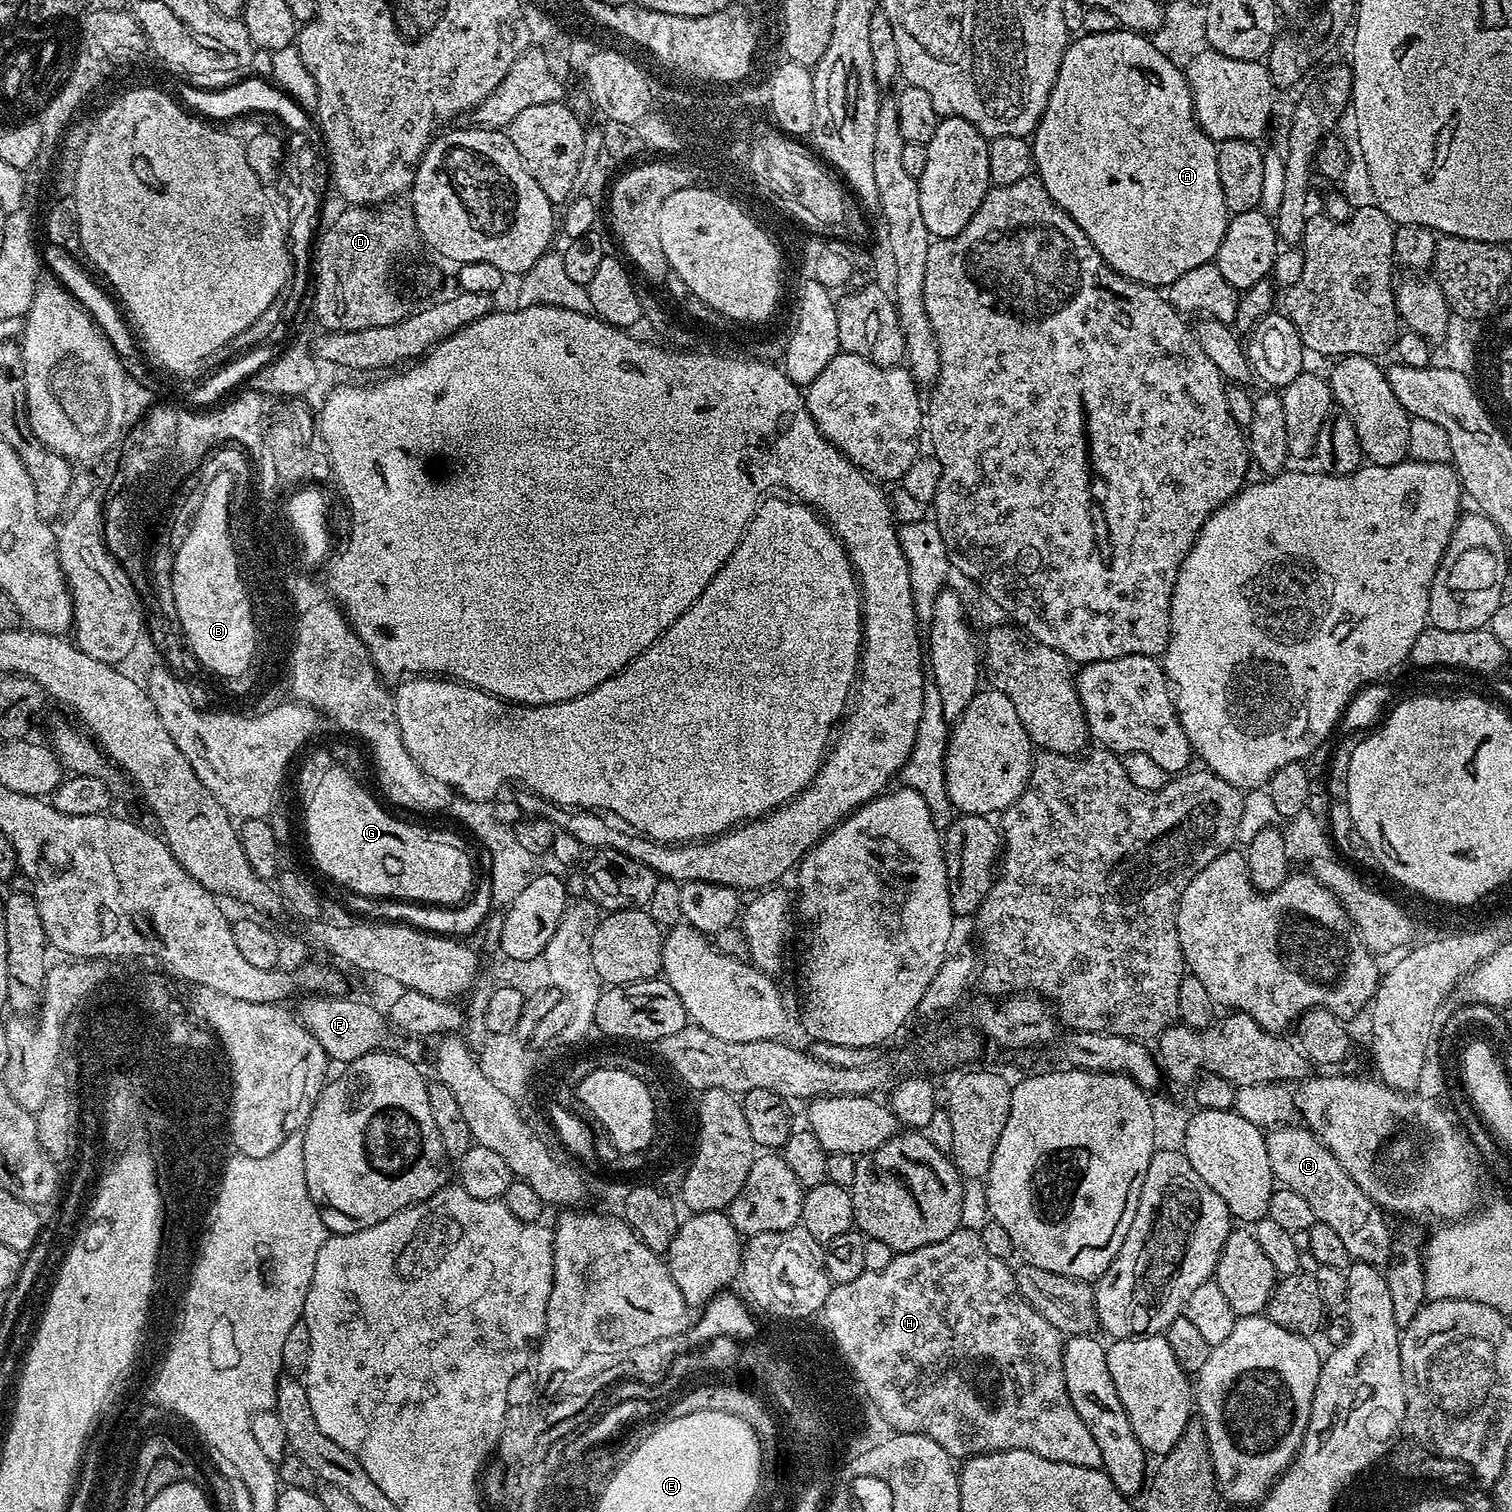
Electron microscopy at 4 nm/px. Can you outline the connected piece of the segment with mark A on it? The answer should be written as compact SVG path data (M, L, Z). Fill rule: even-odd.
M1133 30L1077 35L1062 54L1058 78L1050 90L1046 110L1036 123L1036 131L1032 133L1030 143L1034 172L1042 182L1046 194L1050 194L1052 201L1059 204L1066 214L1070 214L1074 222L1078 222L1078 226L1086 234L1086 238L1090 238L1098 254L1102 254L1104 261L1116 272L1121 272L1123 276L1136 280L1139 284L1167 286L1182 278L1186 270L1194 270L1194 266L1215 261L1216 251L1226 234L1230 219L1228 207L1222 198L1222 182L1218 178L1218 144L1204 133L1196 120L1196 108L1192 105L1192 91L1185 69L1156 50L1147 35Z

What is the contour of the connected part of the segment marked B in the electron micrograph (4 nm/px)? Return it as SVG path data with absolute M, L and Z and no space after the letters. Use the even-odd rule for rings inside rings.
M216 476L211 482L211 486L203 485L192 525L180 545L174 548L172 585L183 640L197 665L227 678L248 664L248 652L252 652L252 620L248 620L248 600L244 600L240 580L236 580L236 560L232 560L232 548L228 548L230 519L224 512L228 512L228 501L234 498L228 492L228 476Z

